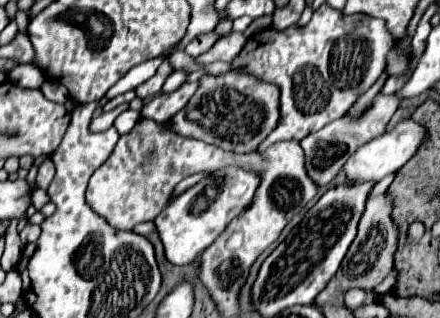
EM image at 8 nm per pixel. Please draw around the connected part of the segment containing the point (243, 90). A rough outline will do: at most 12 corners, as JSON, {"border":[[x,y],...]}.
{"border":[[206,74],[164,124],[236,154],[280,116],[278,86]]}

